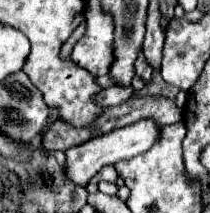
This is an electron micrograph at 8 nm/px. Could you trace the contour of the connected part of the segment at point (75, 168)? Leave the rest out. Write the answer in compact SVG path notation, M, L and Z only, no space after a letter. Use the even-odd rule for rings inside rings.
M141 119L141 121L131 123L131 125L127 125L127 127L113 129L113 131L109 131L109 133L105 133L105 135L97 135L97 137L93 137L93 139L89 139L87 143L77 145L77 147L71 147L71 149L67 151L67 169L65 169L65 175L67 175L73 183L85 187L85 185L89 183L89 179L95 177L95 175L101 171L103 165L117 163L119 159L131 159L131 157L135 157L135 155L139 155L139 153L149 151L149 147L151 147L153 143L157 143L159 135L161 135L161 125L159 125L155 119Z

